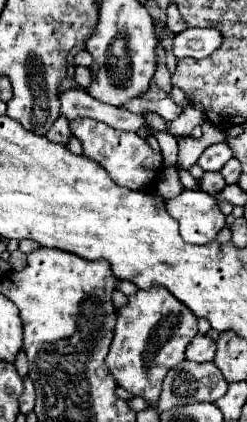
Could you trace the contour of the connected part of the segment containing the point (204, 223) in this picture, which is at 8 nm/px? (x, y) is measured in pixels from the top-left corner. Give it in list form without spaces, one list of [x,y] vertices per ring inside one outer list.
[[[185,190],[181,196],[165,202],[167,212],[181,224],[183,240],[191,244],[207,244],[225,226],[217,200],[207,192]]]

